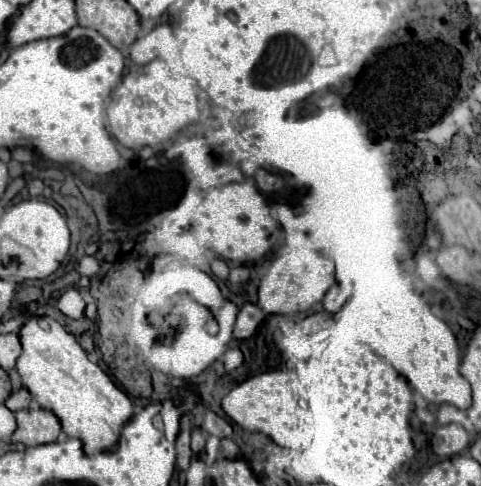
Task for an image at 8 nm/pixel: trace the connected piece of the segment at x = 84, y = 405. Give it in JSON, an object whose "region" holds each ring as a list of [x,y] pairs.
{"region":[[[31,317],[25,323],[25,327],[21,329],[19,337],[21,337],[23,353],[17,359],[17,371],[21,375],[23,385],[31,391],[31,395],[35,397],[35,401],[39,401],[41,407],[51,409],[59,417],[63,431],[69,435],[68,437],[61,432],[55,443],[65,441],[65,439],[81,439],[85,453],[93,453],[99,449],[115,449],[121,427],[131,419],[129,397],[101,371],[101,367],[97,367],[93,361],[89,361],[87,353],[81,349],[77,339],[73,335],[69,335],[59,321],[55,321],[51,317]]]}

